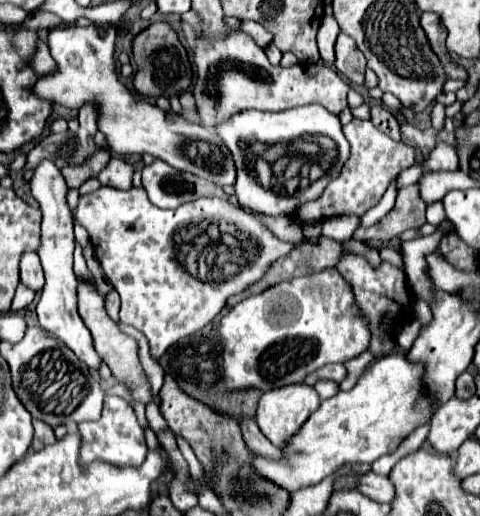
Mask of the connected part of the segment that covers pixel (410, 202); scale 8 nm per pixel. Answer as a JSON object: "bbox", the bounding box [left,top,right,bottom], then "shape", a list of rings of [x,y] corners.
{"bbox":[354,183,426,241],"shape":[[[418,183],[402,187],[396,197],[394,209],[382,217],[374,227],[358,227],[354,239],[358,241],[388,241],[404,229],[418,229],[426,223],[426,203],[420,197]]]}

